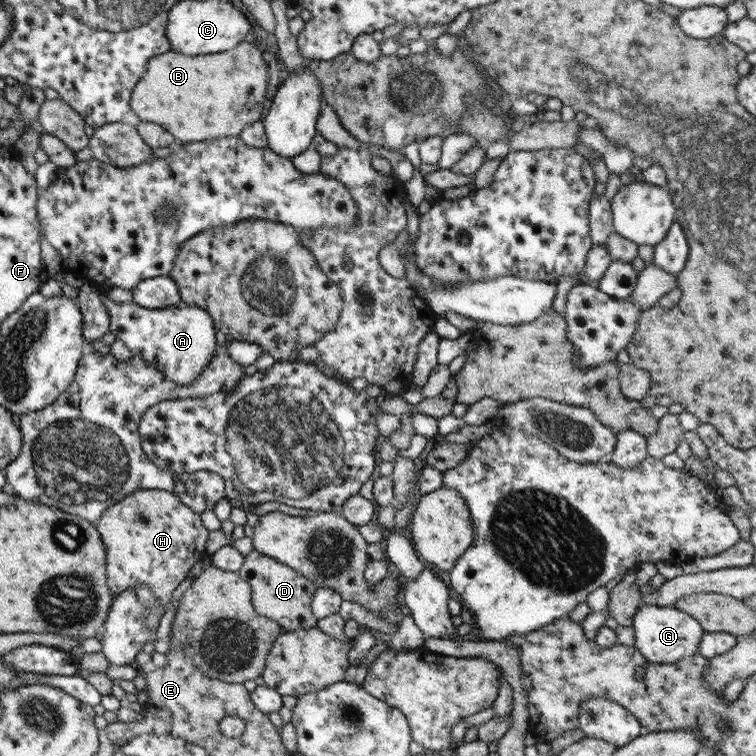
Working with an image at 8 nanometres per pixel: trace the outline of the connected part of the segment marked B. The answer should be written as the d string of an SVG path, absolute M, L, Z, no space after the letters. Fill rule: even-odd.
M241 41L229 50L212 55L185 56L175 50L167 50L147 60L143 74L131 88L128 105L140 121L164 127L175 141L192 143L212 137L237 137L246 125L261 120L267 104L265 88L267 68L261 52L253 43Z

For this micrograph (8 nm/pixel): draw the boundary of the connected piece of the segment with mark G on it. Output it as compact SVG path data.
M641 604L632 616L634 647L649 663L669 664L680 658L691 656L698 650L704 630L699 621L673 606L651 606Z

